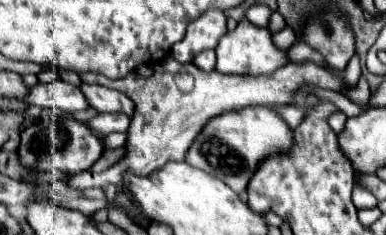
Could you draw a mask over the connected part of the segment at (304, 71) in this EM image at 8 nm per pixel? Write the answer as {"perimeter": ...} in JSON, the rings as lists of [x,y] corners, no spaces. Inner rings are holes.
{"perimeter":[[[166,57],[154,65],[152,77],[140,77],[138,73],[132,71],[132,75],[126,75],[124,79],[116,79],[116,81],[104,79],[104,75],[96,75],[96,73],[80,73],[80,79],[84,83],[98,83],[98,85],[122,91],[136,103],[136,111],[128,127],[124,157],[102,173],[84,171],[70,177],[68,187],[84,191],[90,187],[104,189],[108,185],[114,185],[120,193],[124,193],[124,187],[120,187],[120,183],[124,183],[124,171],[132,171],[134,175],[150,175],[152,171],[158,171],[160,167],[164,167],[168,159],[176,159],[176,161],[184,159],[194,137],[214,115],[220,115],[230,109],[256,107],[256,105],[262,105],[262,107],[288,105],[292,101],[292,93],[304,83],[312,83],[332,91],[340,91],[346,87],[338,77],[308,61],[284,65],[272,75],[224,75],[218,71],[206,73],[198,69],[194,63],[178,63],[176,59]],[[286,81],[292,85],[290,93],[286,93]]]}

